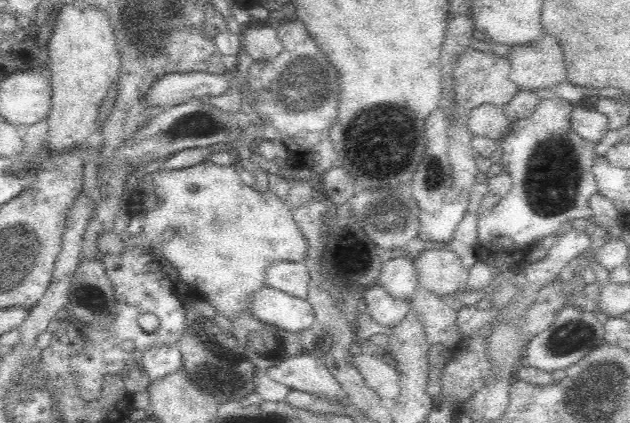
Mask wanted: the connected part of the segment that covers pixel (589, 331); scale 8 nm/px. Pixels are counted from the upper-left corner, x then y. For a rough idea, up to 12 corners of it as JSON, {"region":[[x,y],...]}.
{"region":[[566,304],[527,342],[530,367],[551,373],[604,340],[594,311]]}

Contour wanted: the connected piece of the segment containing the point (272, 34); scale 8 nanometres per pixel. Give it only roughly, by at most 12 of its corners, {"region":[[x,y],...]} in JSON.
{"region":[[249,24],[242,51],[262,63],[282,52],[277,29]]}

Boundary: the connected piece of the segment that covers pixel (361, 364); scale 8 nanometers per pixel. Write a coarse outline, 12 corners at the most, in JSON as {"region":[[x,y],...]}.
{"region":[[381,353],[352,355],[351,363],[383,402],[400,392],[399,374]]}

